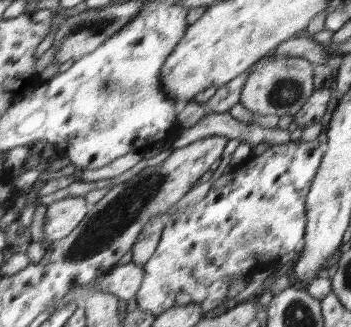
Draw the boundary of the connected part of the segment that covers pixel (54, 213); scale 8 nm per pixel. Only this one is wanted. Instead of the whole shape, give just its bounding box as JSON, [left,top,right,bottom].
[42,196,88,243]

